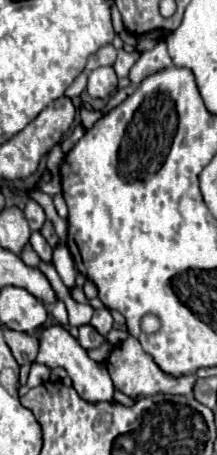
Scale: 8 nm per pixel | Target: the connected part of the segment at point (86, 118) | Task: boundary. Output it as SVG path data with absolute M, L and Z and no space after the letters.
M83 105L79 107L82 125L86 130L92 128L92 126L103 116L101 111L92 112L86 110Z

